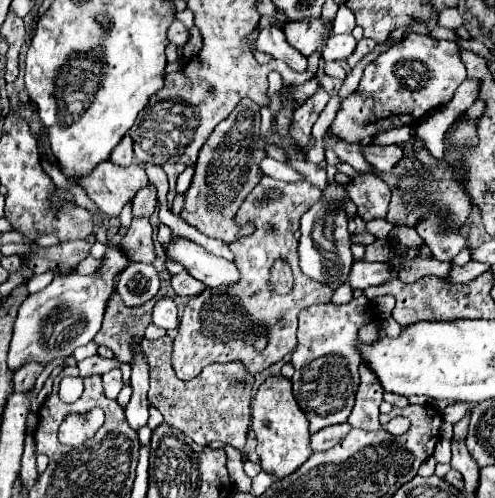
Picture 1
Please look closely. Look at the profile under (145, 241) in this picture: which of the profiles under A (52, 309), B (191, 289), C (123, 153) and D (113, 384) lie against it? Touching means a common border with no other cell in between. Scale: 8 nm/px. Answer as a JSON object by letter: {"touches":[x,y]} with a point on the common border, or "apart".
{"A":{"touches":[124,250]},"B":"apart","C":"apart","D":"apart"}

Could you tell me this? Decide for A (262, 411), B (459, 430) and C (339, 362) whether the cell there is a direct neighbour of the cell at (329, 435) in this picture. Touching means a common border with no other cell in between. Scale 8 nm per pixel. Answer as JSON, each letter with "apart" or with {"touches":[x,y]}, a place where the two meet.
{"A":{"touches":[309,443]},"B":"apart","C":{"touches":[327,426]}}

